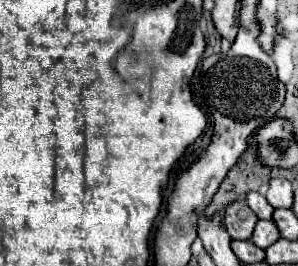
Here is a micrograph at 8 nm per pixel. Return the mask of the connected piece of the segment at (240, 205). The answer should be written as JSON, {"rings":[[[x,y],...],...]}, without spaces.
{"rings":[[[237,199],[225,209],[223,223],[231,239],[249,239],[257,223],[257,217],[255,213],[251,213],[251,209],[247,209],[245,199]]]}

